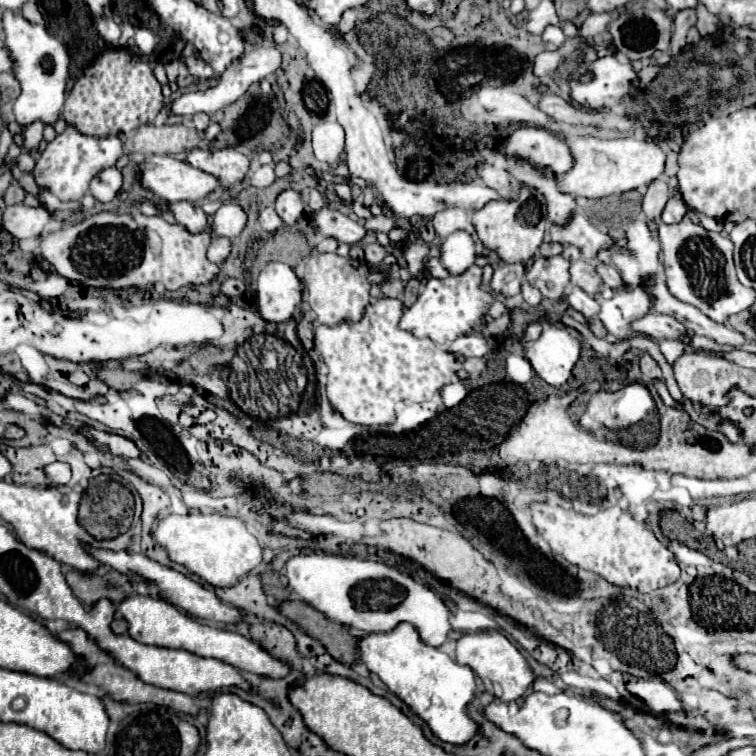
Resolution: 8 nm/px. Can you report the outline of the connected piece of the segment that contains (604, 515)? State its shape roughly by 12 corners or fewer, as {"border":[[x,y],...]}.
{"border":[[532,503],[554,553],[648,593],[680,577],[672,551],[620,505]]}

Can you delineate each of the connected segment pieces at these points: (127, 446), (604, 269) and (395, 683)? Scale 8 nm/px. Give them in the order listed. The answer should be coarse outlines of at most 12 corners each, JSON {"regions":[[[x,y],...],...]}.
{"regions":[[[84,427],[114,455],[138,457],[136,445],[120,435]],[[598,265],[598,273],[612,289],[622,285],[612,265]],[[414,625],[360,639],[360,661],[440,741],[480,735],[476,675]]]}

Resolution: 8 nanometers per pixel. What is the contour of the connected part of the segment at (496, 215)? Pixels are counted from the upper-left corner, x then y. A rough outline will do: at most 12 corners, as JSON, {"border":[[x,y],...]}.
{"border":[[510,199],[472,213],[480,241],[506,263],[532,259],[548,221],[516,221]]}

